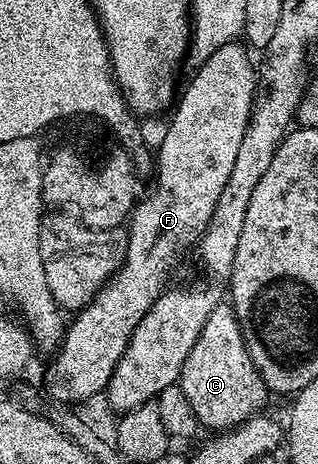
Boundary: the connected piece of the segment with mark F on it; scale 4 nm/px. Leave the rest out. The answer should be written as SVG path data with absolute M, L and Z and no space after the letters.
M235 40L224 44L224 48L220 48L216 52L212 52L212 56L208 56L208 60L202 62L202 65L193 71L194 79L190 83L181 87L180 93L176 98L176 105L173 107L172 113L169 115L166 122L166 131L164 132L164 140L156 148L156 169L154 174L154 187L147 192L146 195L137 199L134 213L128 219L128 233L130 243L128 244L128 252L126 258L122 262L122 267L111 276L111 278L98 289L94 299L77 311L73 315L74 318L69 319L68 325L65 327L62 335L62 341L53 355L54 363L50 366L50 371L46 374L46 390L45 393L51 394L53 401L58 404L78 404L74 402L82 402L85 398L94 398L105 391L108 380L112 380L112 372L116 372L116 364L120 364L120 356L124 356L124 348L128 348L128 340L132 340L132 332L136 332L136 324L140 324L140 320L144 320L144 316L148 312L148 308L152 308L152 304L158 299L167 289L166 281L170 278L170 272L174 264L179 260L180 256L189 248L190 245L197 243L201 239L203 232L208 228L208 224L212 220L212 212L216 208L216 200L220 200L220 192L224 192L224 184L228 184L228 176L232 176L232 168L236 165L236 155L240 148L240 140L244 140L244 132L250 123L250 112L254 109L254 100L258 89L259 71L256 69L256 62L252 59L251 51L247 49L241 41Z

